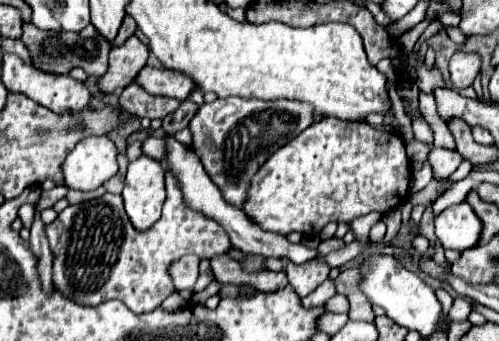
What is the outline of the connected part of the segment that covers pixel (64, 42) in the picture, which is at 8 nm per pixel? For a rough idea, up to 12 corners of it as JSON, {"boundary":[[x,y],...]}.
{"boundary":[[24,23],[32,63],[48,73],[108,71],[110,41],[94,25],[78,33]]}

